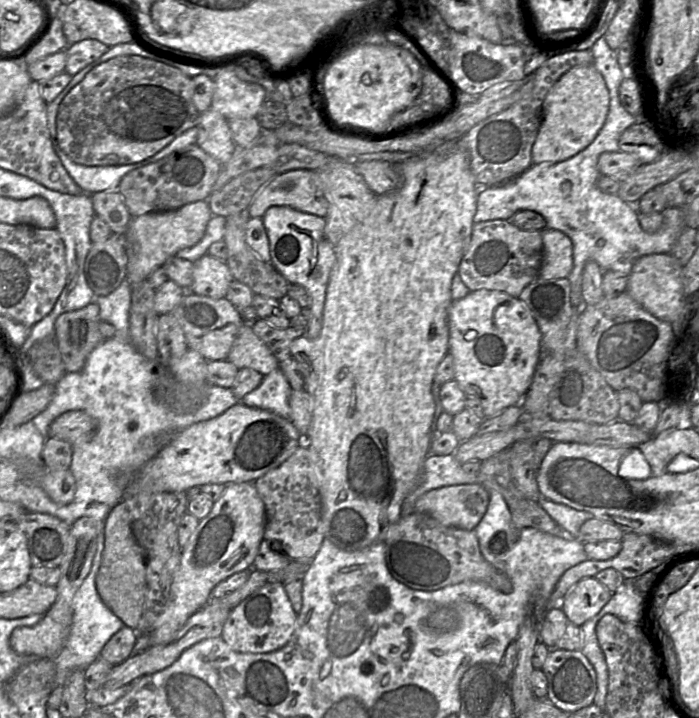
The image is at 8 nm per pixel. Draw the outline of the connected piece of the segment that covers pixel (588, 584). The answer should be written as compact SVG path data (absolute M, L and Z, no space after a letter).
M595 577L577 582L560 601L569 622L581 627L611 599L613 593Z

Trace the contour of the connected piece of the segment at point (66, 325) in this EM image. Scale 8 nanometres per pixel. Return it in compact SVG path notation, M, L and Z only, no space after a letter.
M96 302L59 315L54 323L54 338L66 372L79 372L89 354L104 341L99 331L100 308Z

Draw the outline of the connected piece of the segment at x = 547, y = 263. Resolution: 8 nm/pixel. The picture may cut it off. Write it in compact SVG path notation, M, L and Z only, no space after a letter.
M555 229L541 231L543 241L542 264L539 278L551 280L567 278L573 268L573 245L571 239Z

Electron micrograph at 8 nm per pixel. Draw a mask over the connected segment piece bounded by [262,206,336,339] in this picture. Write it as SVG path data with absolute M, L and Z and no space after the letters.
M288 206L270 207L262 220L269 239L270 262L290 284L304 287L311 298L311 317L305 336L315 339L322 329L326 291L336 262L335 247L325 238L326 220Z

